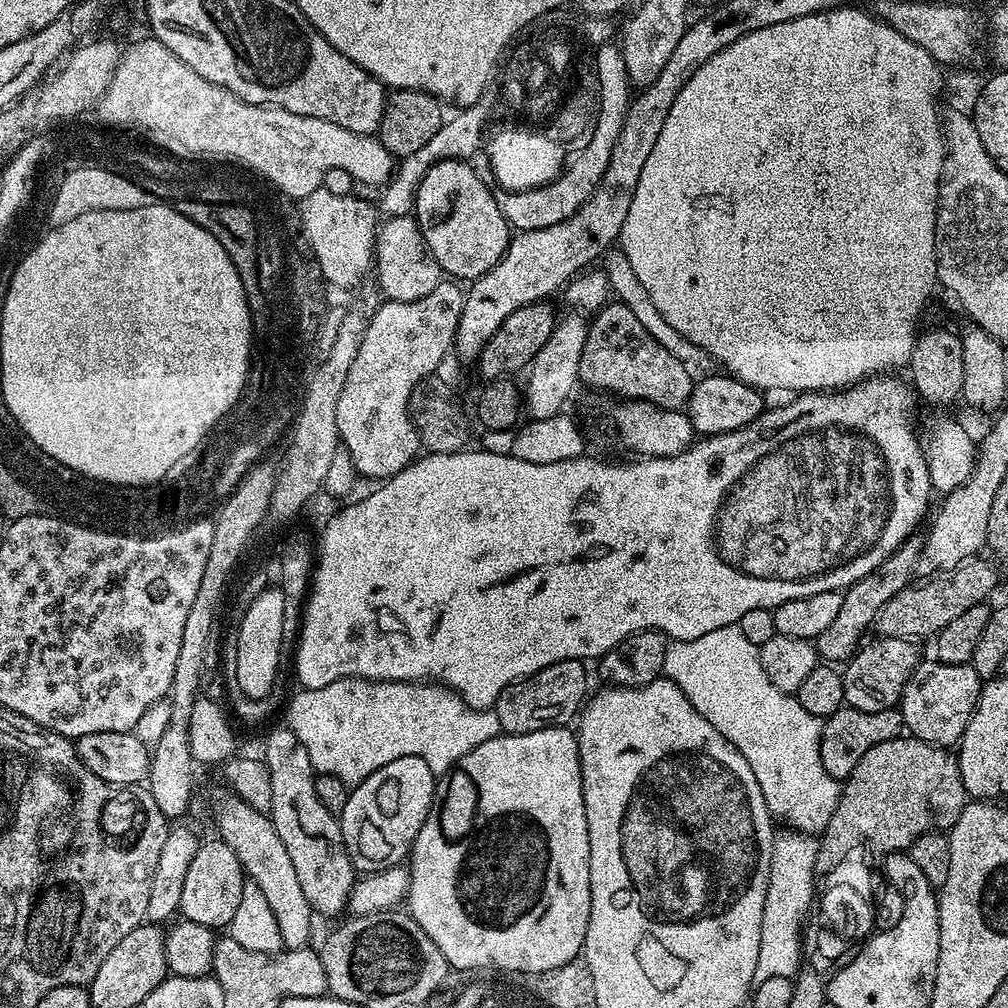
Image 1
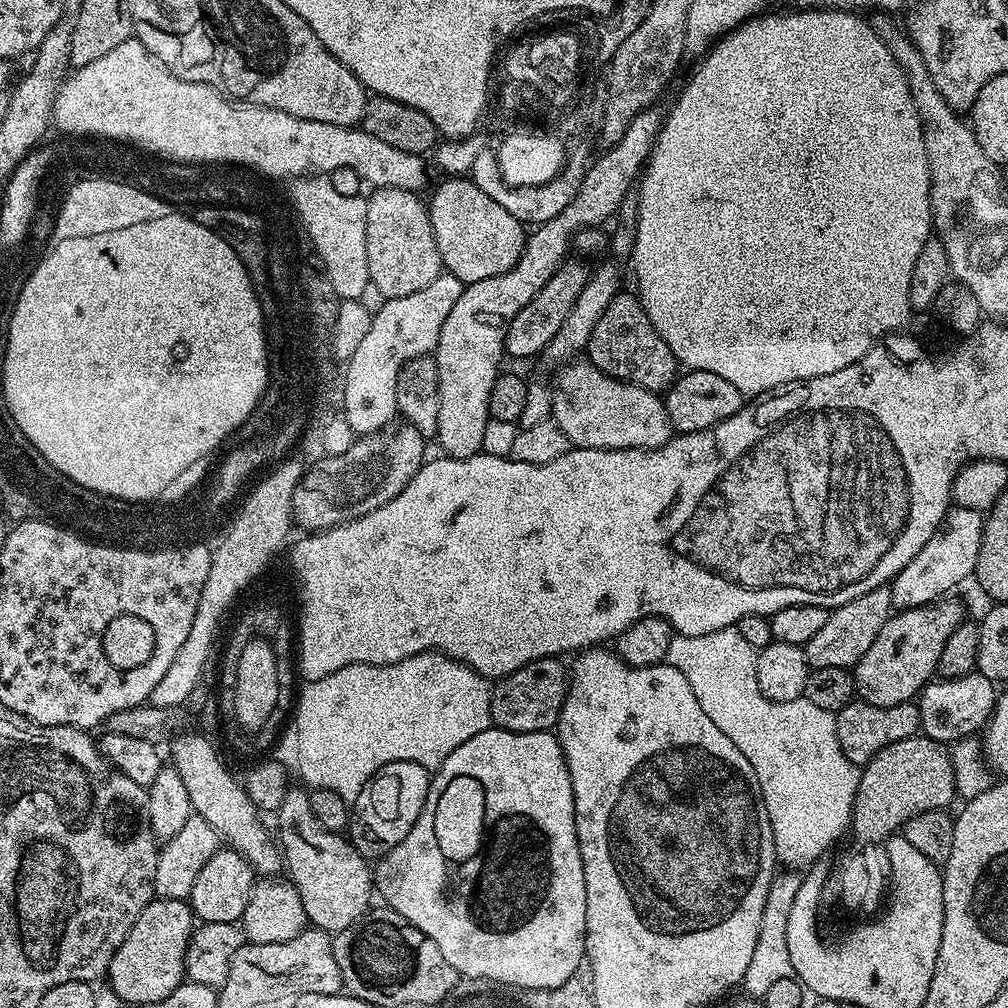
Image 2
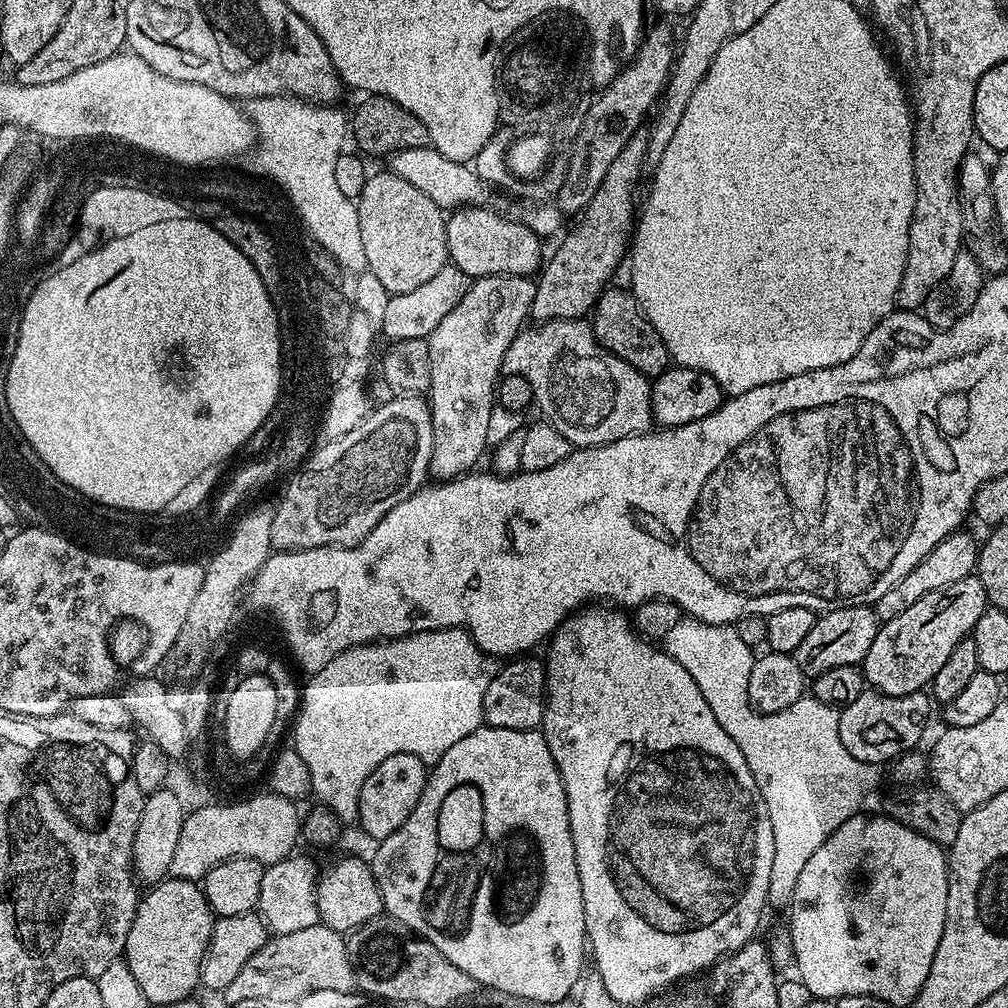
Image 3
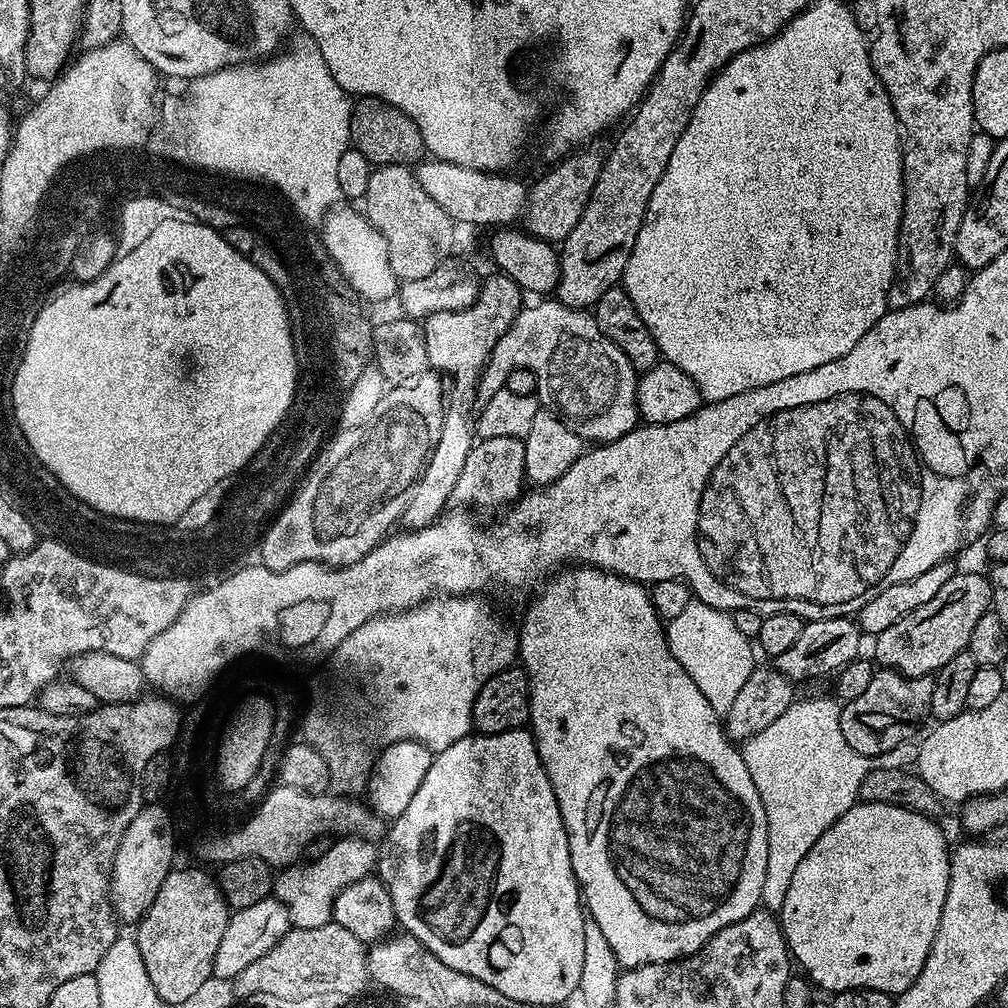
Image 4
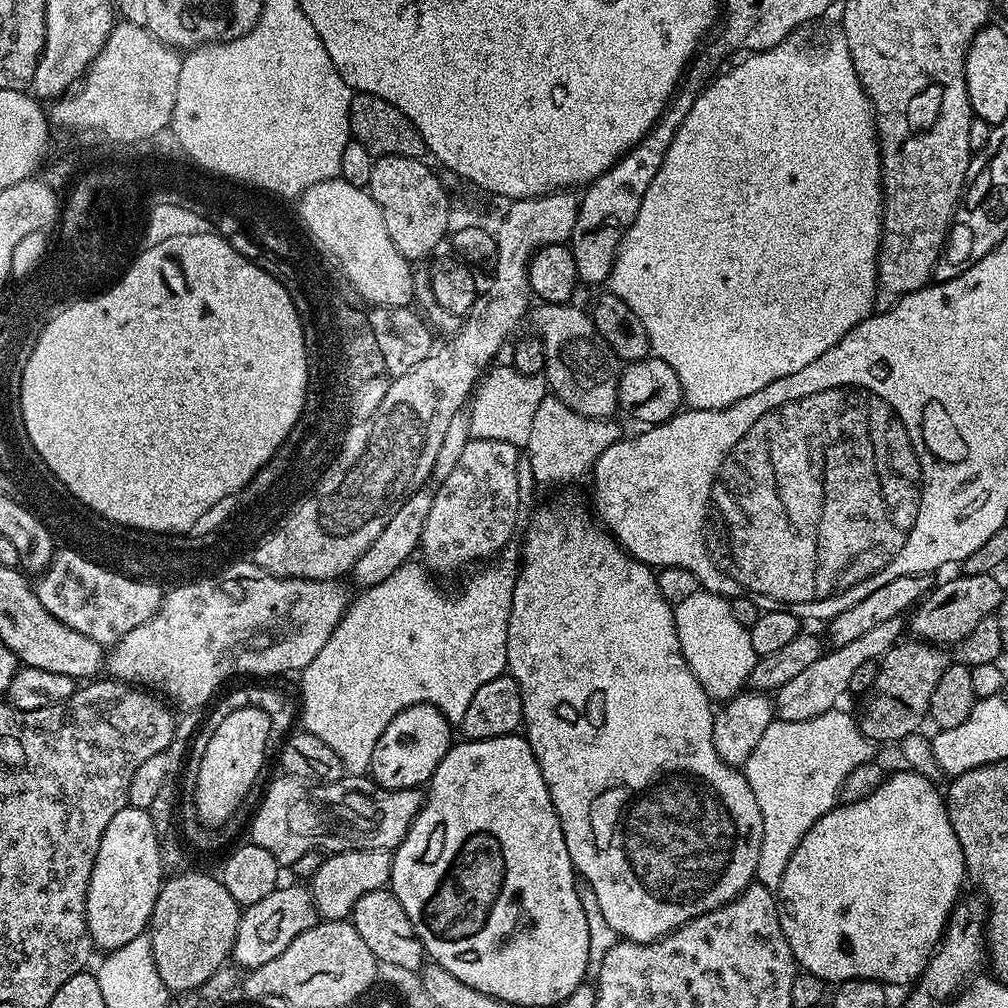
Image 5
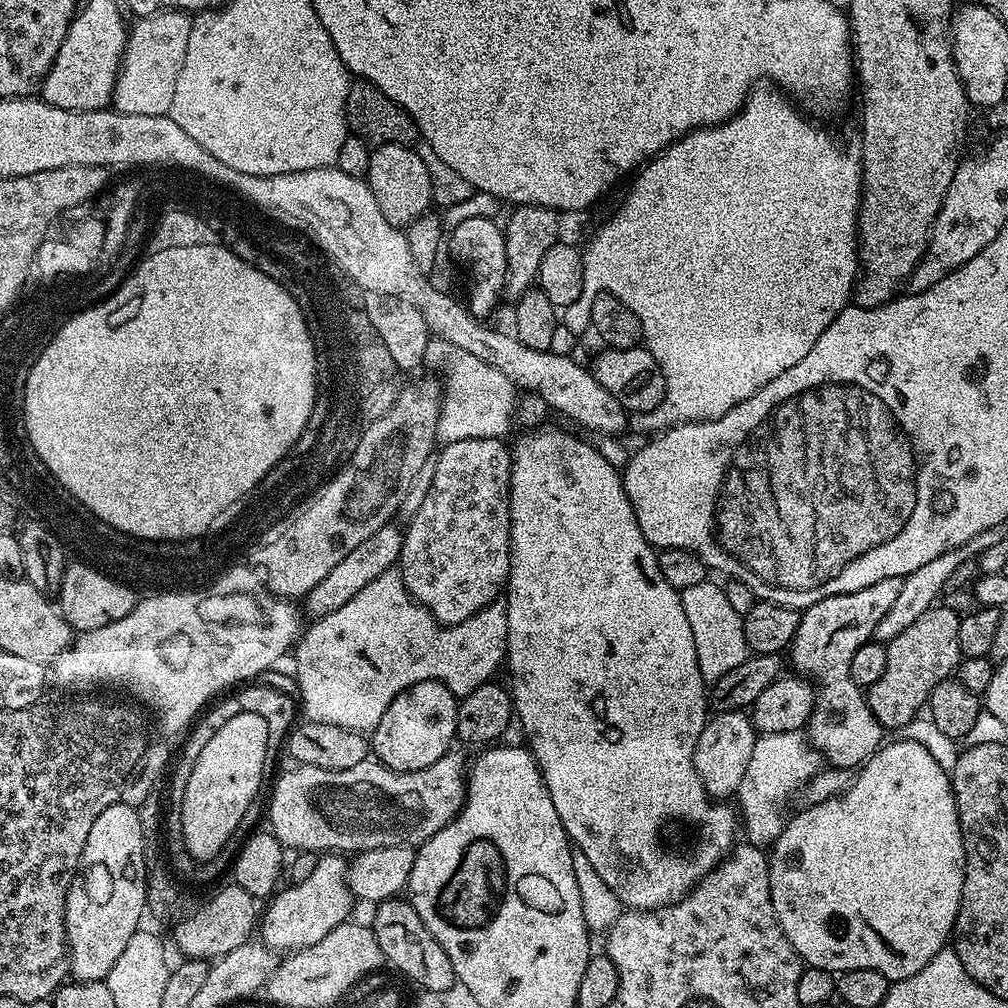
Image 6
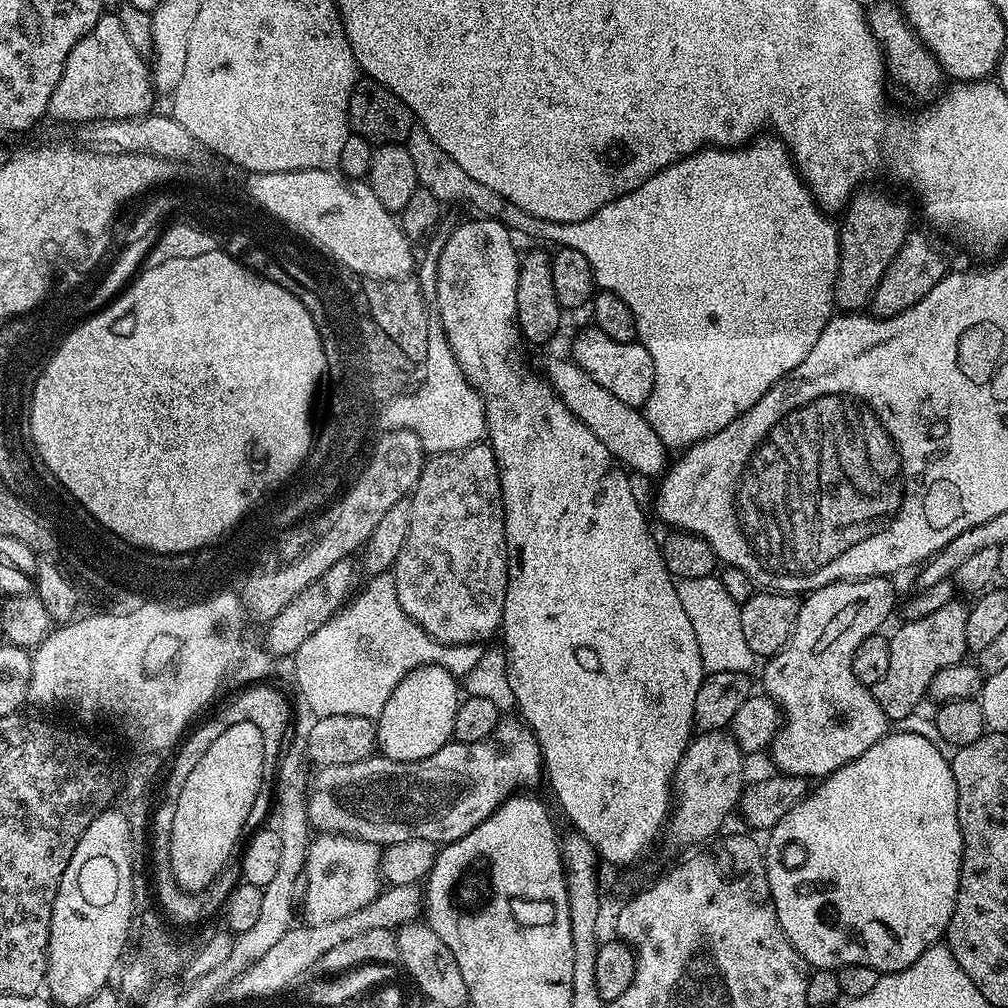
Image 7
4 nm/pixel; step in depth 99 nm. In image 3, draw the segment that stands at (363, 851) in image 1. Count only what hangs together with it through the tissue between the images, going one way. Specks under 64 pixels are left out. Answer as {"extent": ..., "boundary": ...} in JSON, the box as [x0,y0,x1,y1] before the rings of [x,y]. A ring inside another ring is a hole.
{"extent":[359,754,429,842],"boundary":[[[394,754],[394,758],[386,758],[386,762],[382,762],[362,786],[359,827],[364,827],[365,834],[373,836],[376,842],[394,834],[394,830],[410,818],[414,806],[418,806],[429,775],[429,769],[414,754]]]}

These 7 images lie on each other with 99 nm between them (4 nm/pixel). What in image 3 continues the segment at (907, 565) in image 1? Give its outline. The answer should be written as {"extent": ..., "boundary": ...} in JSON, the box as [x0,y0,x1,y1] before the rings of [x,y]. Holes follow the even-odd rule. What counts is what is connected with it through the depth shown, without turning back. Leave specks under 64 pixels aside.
{"extent":[794,606,881,678],"boundary":[[[868,606],[839,608],[833,612],[825,612],[817,619],[814,630],[806,634],[802,646],[798,646],[794,653],[798,666],[804,671],[805,677],[815,678],[826,670],[834,670],[834,666],[863,665],[866,650],[870,650],[880,626],[881,621]]]}

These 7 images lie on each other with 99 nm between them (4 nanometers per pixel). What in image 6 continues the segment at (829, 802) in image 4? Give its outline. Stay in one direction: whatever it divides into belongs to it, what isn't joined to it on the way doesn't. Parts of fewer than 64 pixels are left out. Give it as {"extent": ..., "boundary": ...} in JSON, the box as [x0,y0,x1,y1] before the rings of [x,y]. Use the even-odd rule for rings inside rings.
{"extent":[739,731,822,849],"boundary":[[[801,731],[788,733],[763,734],[757,737],[754,754],[750,754],[750,766],[746,774],[739,797],[739,807],[749,812],[747,843],[755,848],[767,849],[775,845],[786,823],[783,803],[795,797],[815,772],[822,768],[822,757]]]}

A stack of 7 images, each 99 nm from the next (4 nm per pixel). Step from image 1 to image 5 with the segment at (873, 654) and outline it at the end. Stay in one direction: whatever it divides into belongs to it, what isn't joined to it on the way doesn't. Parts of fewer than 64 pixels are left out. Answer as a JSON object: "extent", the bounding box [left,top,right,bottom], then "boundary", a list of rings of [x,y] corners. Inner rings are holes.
{"extent":[910,574,1006,646],"boundary":[[[957,574],[953,580],[940,584],[931,589],[924,599],[916,605],[911,613],[910,632],[915,639],[925,642],[935,642],[940,646],[959,645],[960,641],[982,622],[982,618],[993,615],[1000,600],[1006,594],[1005,589],[1000,589],[995,575],[966,576]]]}

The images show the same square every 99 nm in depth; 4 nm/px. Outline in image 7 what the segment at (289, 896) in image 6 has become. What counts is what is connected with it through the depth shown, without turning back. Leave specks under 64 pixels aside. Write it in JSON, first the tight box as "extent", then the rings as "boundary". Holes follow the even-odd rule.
{"extent":[302,832,382,924],"boundary":[[[325,832],[317,835],[308,847],[308,857],[304,863],[304,873],[309,879],[306,892],[302,899],[304,920],[309,924],[334,922],[334,918],[346,918],[346,914],[354,914],[354,910],[362,910],[366,902],[374,902],[374,898],[382,891],[380,874],[381,845],[374,842],[359,840],[357,836],[341,836],[335,832]]]}

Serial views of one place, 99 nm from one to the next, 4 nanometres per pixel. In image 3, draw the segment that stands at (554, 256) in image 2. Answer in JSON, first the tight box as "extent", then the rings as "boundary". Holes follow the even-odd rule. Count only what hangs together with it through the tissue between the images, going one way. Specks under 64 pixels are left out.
{"extent":[426,276,536,481],"boundary":[[[482,276],[475,279],[470,285],[466,294],[463,296],[458,306],[450,310],[446,314],[446,318],[442,318],[438,322],[438,326],[426,338],[428,349],[430,350],[430,407],[432,410],[432,457],[430,458],[429,473],[437,481],[456,480],[459,476],[466,476],[469,472],[477,467],[476,464],[484,456],[484,448],[489,447],[488,439],[486,438],[486,426],[490,426],[490,414],[494,407],[494,393],[496,385],[502,375],[501,363],[505,358],[506,350],[509,349],[510,342],[514,340],[517,334],[525,327],[526,317],[530,312],[529,296],[536,290],[536,280],[527,276]]]}

